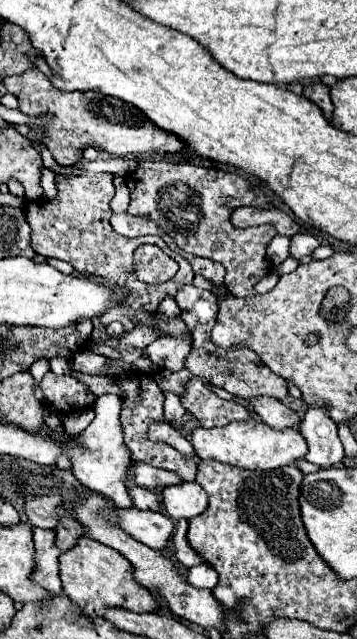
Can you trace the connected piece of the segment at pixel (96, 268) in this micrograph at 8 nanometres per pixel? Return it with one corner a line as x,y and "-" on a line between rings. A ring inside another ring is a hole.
103,172
103,174
83,174
83,176
73,176
73,178
61,178
57,182
57,196
53,200
41,198
37,202
27,202
25,216
33,224
31,248
35,250
35,254
43,254
45,258
65,260
83,276
97,276
101,280
107,280
109,284
119,286
121,290
127,292
125,302
129,302
133,310
155,310
161,300
165,300
167,296
175,296
179,286
183,284
193,284
197,288
217,294
215,286
209,280
201,282
199,276
191,270
189,262
181,254
169,250
167,244
159,236
143,236
143,238
119,236
109,224
109,218
113,214
109,208
109,202
113,194
115,194
115,188
113,188
111,174
-
141,244
155,244
167,256
171,256
179,264
177,276
159,286
139,282
135,276
135,266
133,266
133,252

